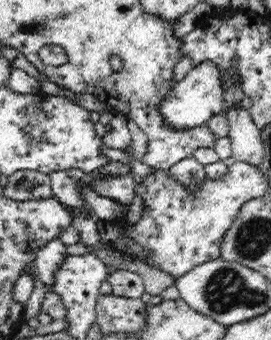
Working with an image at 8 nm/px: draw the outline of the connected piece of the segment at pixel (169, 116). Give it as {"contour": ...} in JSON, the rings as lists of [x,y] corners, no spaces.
{"contour":[[[204,60],[196,64],[169,92],[161,104],[161,113],[172,128],[194,128],[204,124],[214,115],[223,113],[225,87],[215,62]]]}

